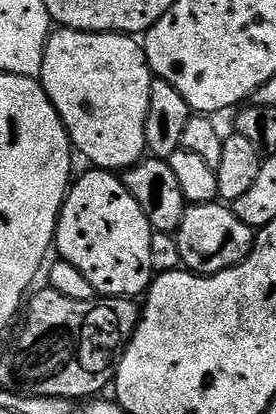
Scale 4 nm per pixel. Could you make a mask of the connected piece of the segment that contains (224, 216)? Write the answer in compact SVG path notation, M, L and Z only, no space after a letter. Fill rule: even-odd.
M209 202L199 206L187 205L176 237L182 266L193 273L209 276L230 270L246 259L254 251L256 230L235 216L229 205Z

